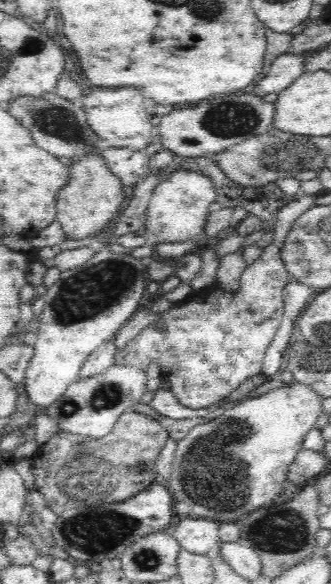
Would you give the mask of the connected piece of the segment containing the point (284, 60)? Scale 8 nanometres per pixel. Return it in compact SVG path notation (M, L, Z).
M311 53L277 56L267 75L251 91L260 97L272 92L279 94L305 73L305 62L309 56Z

